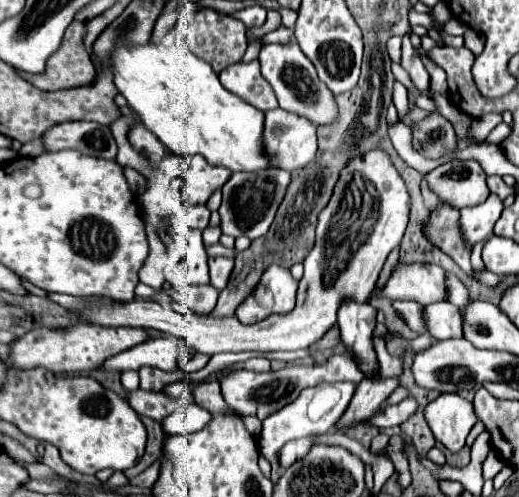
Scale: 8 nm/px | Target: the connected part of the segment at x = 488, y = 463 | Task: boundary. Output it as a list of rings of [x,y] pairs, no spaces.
[[[491,450],[489,456],[487,456],[487,460],[485,460],[485,464],[483,464],[483,478],[485,478],[485,480],[495,478],[495,474],[497,474],[501,468],[503,468],[503,464],[499,462],[499,458],[495,458],[495,454],[493,454],[493,450]]]

